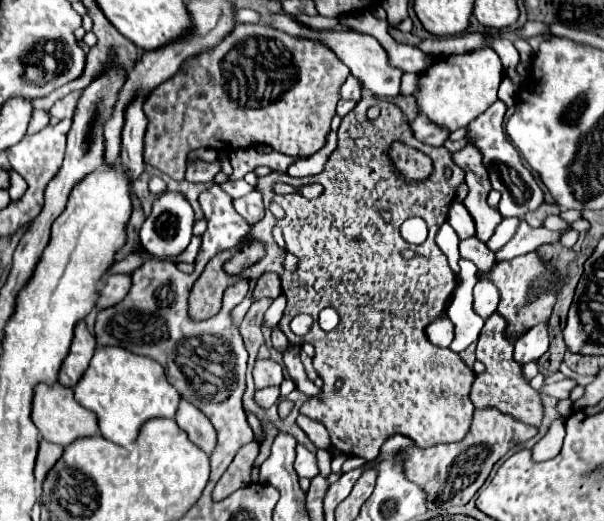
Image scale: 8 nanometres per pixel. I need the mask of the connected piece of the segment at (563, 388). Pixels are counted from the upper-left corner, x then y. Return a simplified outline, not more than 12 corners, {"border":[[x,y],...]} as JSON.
{"border":[[565,380],[541,388],[541,396],[567,398],[575,382]]}

